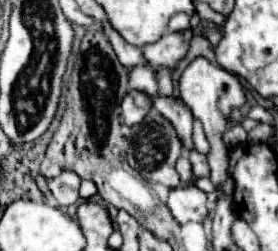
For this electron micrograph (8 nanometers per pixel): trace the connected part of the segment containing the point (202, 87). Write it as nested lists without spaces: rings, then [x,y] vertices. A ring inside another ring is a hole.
[[[197,57],[183,71],[181,81],[179,81],[179,89],[181,89],[181,99],[189,105],[193,117],[203,123],[207,141],[211,145],[211,149],[207,153],[207,161],[209,161],[209,169],[211,169],[209,179],[213,181],[215,189],[219,189],[229,179],[229,173],[227,173],[227,167],[229,167],[228,146],[223,143],[223,135],[227,131],[231,111],[241,109],[243,105],[247,105],[245,87],[241,85],[237,75],[225,71],[223,67],[213,65],[205,57]]]

